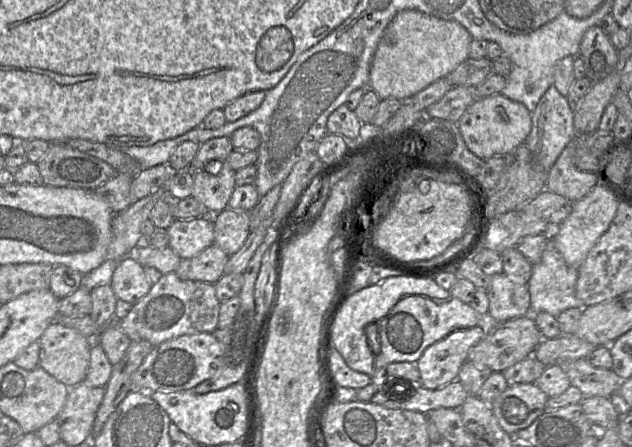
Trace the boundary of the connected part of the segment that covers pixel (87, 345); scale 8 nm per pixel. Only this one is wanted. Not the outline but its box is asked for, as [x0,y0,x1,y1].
[38,321,93,387]

